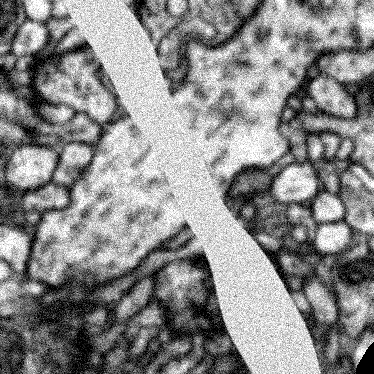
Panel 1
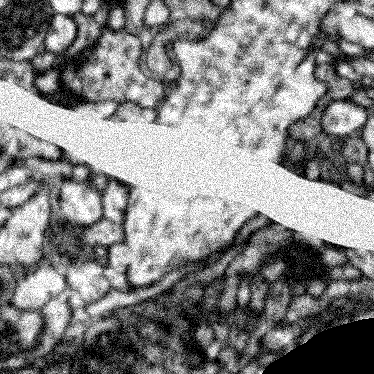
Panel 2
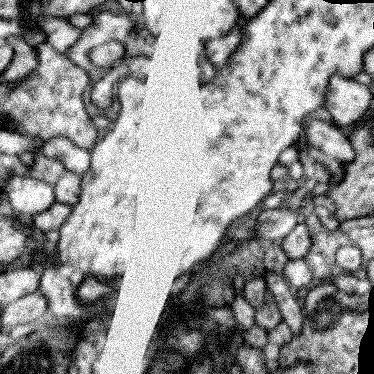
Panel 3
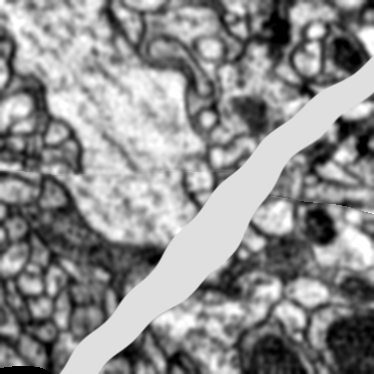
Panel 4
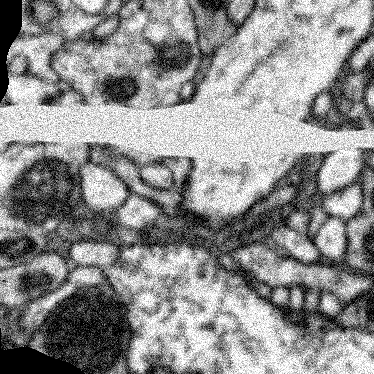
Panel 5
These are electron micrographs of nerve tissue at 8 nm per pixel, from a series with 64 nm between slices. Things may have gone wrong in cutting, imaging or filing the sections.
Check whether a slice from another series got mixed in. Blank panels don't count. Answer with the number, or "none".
none

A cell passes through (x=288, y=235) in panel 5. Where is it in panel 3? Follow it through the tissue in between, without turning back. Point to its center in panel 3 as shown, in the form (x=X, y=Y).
(x=290, y=310)

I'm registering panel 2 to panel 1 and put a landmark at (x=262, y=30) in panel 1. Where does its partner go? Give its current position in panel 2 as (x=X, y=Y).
(x=251, y=13)

